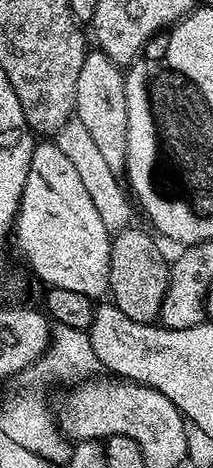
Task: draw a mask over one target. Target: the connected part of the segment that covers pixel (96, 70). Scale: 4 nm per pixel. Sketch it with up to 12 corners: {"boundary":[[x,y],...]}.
{"boundary":[[89,50],[75,122],[118,177],[126,163],[121,64]]}

